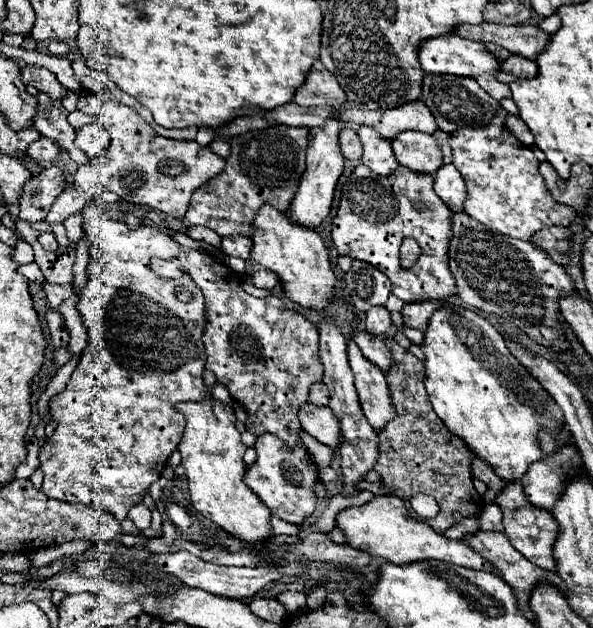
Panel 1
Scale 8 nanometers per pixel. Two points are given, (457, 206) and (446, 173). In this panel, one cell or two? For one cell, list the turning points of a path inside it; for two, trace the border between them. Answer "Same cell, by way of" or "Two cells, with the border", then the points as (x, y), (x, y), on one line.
Same cell, by way of (455, 197), (447, 191)

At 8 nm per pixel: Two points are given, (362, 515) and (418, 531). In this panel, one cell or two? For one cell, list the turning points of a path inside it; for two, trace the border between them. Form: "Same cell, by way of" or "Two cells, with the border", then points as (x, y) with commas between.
Same cell, by way of (392, 533)

